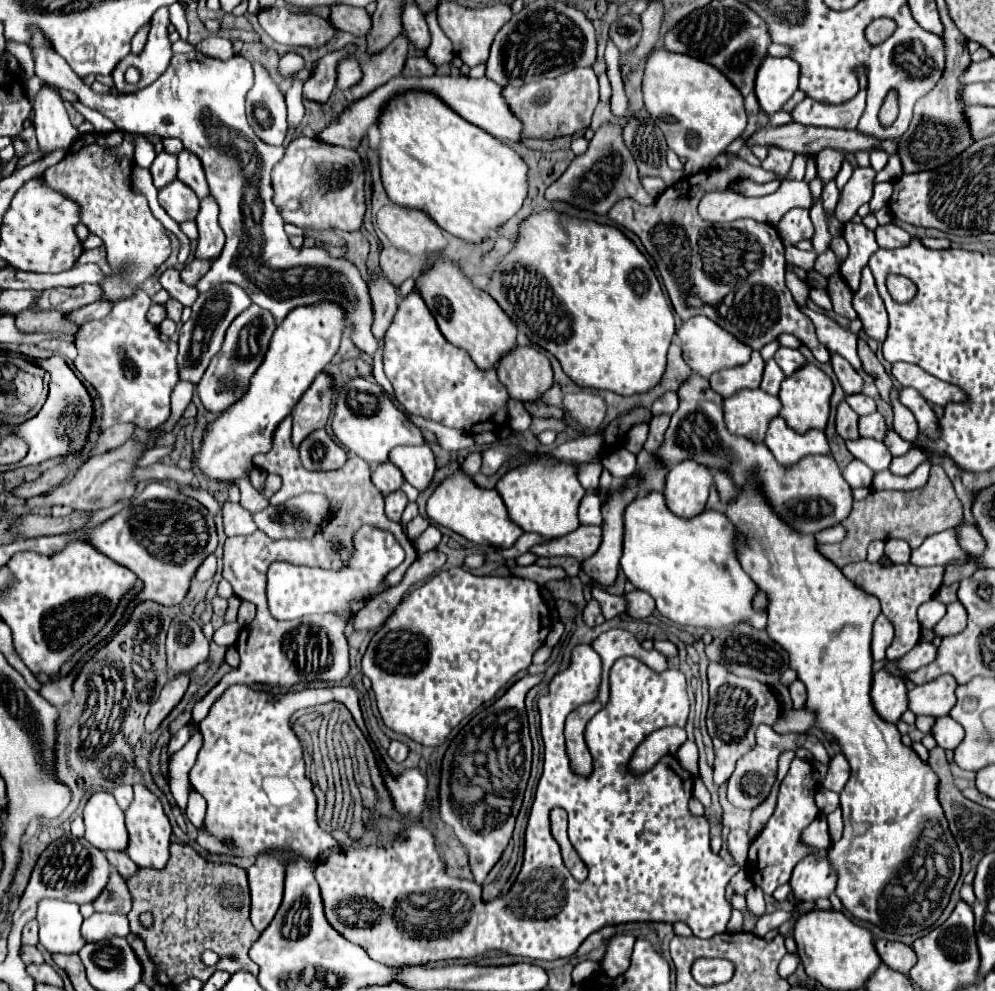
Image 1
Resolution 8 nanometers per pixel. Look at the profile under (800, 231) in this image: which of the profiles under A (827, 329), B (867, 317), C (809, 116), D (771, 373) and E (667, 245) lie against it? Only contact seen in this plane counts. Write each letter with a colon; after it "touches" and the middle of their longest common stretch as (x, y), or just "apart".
A: apart
B: apart
C: apart
D: apart
E: touches (779, 236)

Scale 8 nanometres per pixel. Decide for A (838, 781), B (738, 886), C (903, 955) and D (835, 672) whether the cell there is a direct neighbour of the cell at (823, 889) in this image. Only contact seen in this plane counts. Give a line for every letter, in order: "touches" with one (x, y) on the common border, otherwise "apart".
A: apart
B: apart
C: apart
D: touches (834, 872)

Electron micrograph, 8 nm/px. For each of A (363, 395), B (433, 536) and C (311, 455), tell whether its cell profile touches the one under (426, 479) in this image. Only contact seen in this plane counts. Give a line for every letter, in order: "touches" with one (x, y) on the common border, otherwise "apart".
A: touches (403, 445)
B: apart
C: apart

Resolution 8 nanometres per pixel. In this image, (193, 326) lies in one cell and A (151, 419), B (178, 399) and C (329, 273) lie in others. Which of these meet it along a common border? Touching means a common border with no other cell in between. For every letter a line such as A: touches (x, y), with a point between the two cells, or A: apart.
A: touches (176, 363)
B: touches (187, 380)
C: touches (233, 283)

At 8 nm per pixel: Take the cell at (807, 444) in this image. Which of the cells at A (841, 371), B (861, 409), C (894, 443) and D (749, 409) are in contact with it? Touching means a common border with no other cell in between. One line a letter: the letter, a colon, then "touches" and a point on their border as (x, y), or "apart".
A: apart
B: apart
C: apart
D: touches (768, 427)

